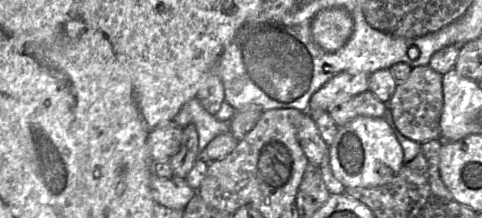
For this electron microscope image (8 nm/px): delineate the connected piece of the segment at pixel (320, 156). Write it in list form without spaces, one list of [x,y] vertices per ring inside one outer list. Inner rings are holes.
[[[306,112],[299,124],[297,137],[309,163],[320,168],[324,161],[329,161],[329,146],[322,139],[314,120]]]

